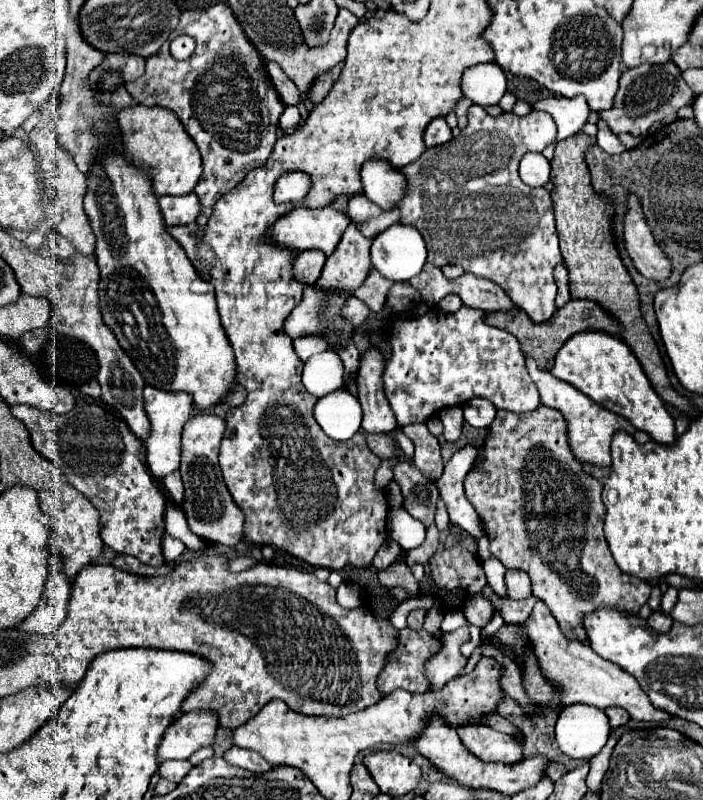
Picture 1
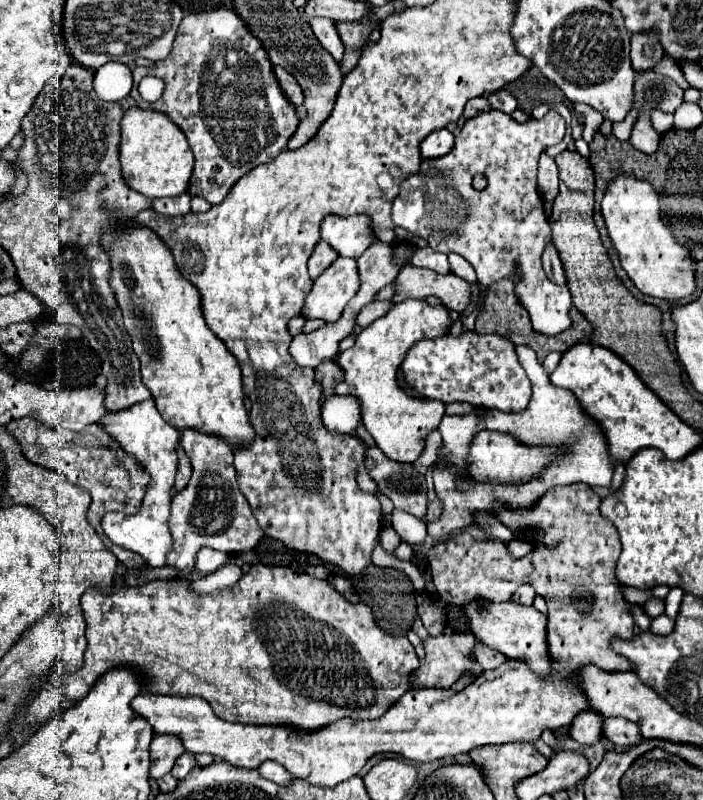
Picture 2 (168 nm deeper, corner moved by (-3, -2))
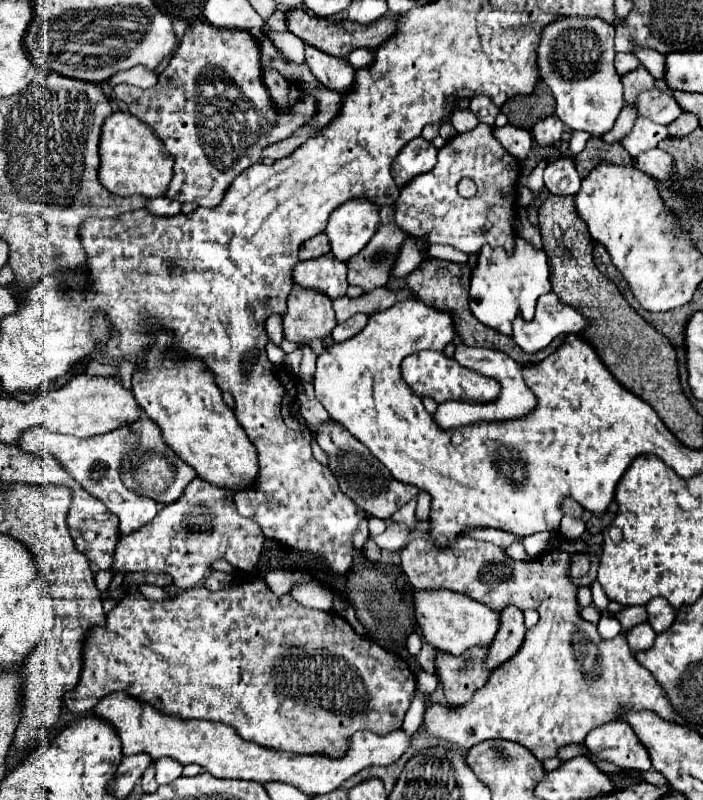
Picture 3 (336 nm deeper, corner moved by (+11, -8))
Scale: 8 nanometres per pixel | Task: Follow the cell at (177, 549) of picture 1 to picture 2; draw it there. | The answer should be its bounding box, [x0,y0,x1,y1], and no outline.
[99,398,179,568]

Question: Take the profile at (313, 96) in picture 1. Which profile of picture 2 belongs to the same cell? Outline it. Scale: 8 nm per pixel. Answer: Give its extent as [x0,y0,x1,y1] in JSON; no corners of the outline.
[335,20,379,74]

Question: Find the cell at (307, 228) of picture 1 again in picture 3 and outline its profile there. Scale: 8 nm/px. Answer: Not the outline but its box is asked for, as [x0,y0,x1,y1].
[325,200,377,262]

